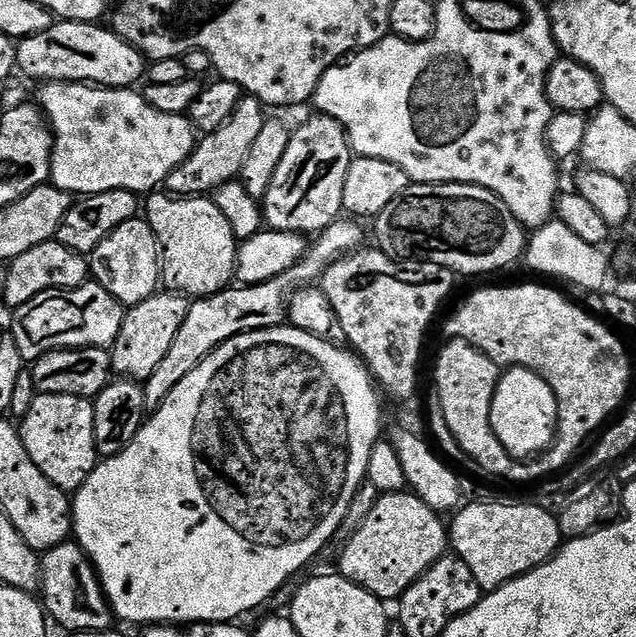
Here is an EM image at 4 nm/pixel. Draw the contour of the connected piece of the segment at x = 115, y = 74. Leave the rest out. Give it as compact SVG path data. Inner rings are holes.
M61 20L55 22L43 34L28 36L17 44L18 73L30 76L36 82L52 82L63 80L67 84L91 84L103 88L133 88L136 80L146 75L147 61L135 46L131 46L123 38L119 38L108 27L100 28L97 22L79 20Z

